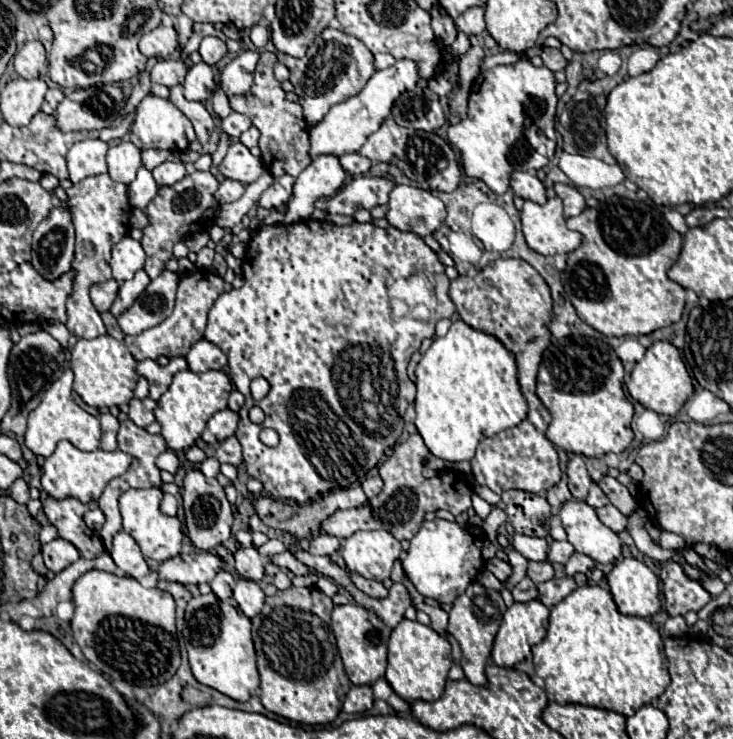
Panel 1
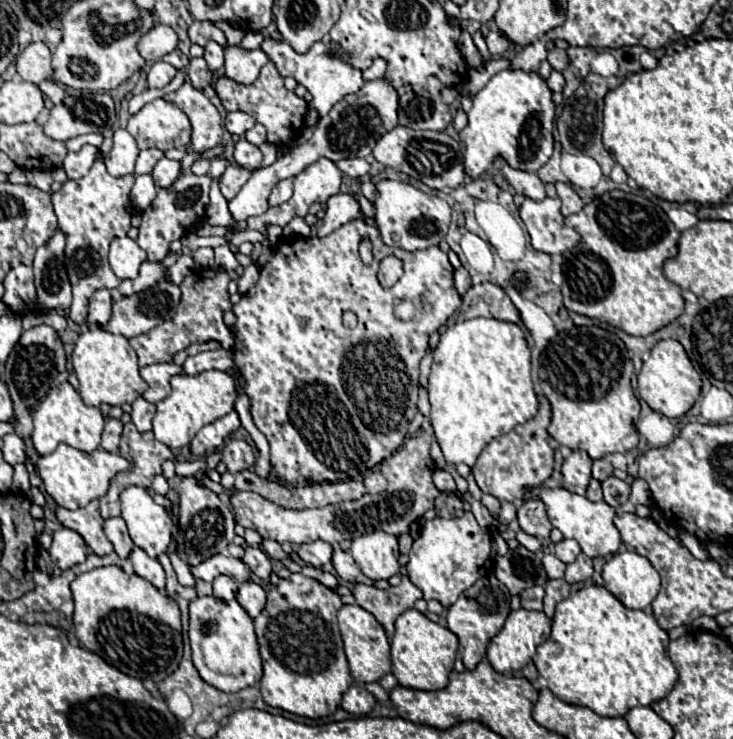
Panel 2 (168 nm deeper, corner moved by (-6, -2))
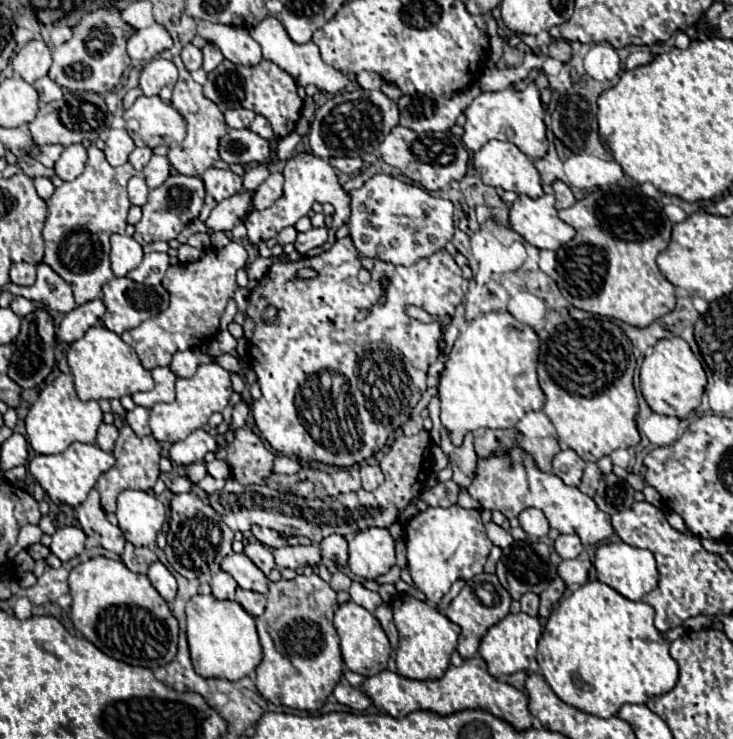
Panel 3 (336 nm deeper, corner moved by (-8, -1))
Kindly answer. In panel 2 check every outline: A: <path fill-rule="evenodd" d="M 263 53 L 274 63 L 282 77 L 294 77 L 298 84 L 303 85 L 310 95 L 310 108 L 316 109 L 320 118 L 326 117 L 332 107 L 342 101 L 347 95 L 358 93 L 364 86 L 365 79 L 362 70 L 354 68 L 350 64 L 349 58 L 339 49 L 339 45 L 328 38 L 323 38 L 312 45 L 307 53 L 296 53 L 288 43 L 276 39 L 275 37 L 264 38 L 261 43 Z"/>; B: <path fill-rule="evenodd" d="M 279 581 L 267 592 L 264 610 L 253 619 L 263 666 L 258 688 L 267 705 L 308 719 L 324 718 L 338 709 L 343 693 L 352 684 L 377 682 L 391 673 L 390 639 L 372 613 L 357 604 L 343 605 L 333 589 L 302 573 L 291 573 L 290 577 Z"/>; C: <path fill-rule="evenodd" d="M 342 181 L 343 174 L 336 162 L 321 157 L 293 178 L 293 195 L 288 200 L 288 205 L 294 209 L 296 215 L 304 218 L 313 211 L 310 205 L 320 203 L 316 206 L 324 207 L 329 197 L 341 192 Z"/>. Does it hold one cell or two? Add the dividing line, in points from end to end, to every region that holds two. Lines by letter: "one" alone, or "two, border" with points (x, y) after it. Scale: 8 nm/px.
A: one
B: two, border (342, 603), (337, 610), (336, 619), (349, 673), (354, 682)
C: one

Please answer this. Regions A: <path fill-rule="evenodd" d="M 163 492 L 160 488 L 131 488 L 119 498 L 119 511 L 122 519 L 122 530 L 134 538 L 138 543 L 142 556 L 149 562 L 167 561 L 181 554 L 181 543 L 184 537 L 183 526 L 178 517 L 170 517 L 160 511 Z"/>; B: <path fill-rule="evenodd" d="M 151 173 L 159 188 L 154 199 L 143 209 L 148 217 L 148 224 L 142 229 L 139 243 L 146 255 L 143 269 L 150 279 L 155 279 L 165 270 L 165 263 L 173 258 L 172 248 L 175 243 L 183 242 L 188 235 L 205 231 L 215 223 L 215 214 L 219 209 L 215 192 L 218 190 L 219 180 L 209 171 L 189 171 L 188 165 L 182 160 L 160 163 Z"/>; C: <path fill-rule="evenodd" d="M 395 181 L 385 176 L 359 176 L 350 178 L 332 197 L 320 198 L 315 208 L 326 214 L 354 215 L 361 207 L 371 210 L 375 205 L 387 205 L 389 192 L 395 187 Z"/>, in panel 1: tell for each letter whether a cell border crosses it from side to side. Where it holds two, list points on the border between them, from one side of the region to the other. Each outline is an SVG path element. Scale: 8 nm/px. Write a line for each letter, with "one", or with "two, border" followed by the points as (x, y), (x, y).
A: one
B: two, border (188, 170), (174, 184), (159, 187)
C: one

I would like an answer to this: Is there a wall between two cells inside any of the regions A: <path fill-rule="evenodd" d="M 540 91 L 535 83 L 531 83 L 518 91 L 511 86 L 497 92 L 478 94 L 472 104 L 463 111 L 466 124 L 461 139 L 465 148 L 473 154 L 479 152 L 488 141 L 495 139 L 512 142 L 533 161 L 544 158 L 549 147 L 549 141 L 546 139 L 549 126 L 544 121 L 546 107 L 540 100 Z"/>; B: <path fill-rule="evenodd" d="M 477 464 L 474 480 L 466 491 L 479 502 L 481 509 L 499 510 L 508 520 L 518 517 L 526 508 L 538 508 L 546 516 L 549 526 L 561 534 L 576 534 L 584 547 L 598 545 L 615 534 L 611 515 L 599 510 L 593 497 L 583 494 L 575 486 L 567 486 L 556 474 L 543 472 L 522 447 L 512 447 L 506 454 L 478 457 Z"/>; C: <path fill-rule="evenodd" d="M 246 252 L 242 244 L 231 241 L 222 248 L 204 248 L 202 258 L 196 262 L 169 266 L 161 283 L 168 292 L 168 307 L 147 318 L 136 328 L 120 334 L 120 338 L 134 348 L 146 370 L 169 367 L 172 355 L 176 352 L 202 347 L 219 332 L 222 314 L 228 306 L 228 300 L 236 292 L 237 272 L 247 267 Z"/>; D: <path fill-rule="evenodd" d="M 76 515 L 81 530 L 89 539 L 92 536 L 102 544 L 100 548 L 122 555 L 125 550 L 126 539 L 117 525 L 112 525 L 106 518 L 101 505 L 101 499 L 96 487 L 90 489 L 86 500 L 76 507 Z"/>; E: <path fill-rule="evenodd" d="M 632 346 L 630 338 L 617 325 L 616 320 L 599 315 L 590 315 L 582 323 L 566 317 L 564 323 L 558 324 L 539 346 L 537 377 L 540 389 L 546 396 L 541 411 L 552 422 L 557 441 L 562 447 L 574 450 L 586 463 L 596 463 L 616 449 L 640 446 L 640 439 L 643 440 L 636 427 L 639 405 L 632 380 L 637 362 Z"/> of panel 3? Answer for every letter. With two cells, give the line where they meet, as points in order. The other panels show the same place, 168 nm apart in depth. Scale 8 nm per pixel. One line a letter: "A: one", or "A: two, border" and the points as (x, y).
A: one
B: one
C: one
D: one
E: one

